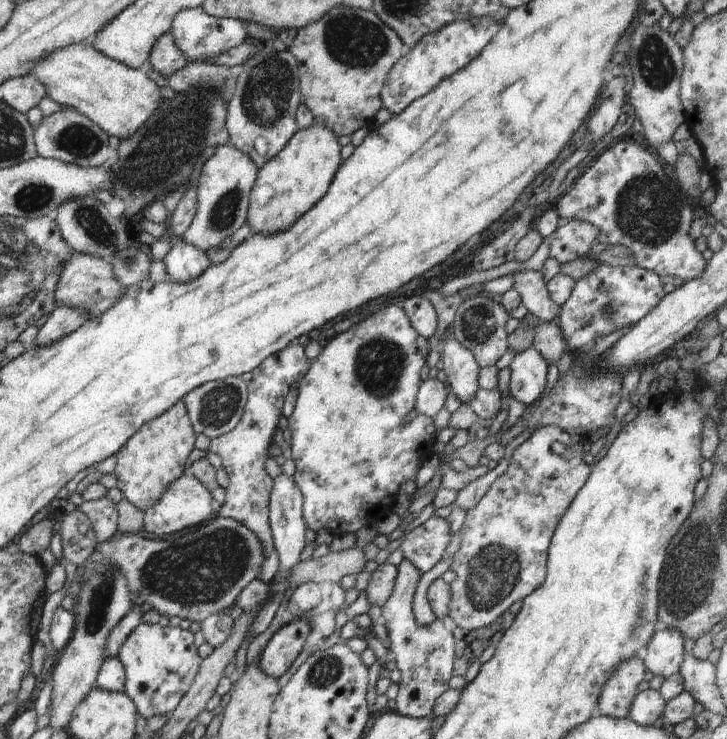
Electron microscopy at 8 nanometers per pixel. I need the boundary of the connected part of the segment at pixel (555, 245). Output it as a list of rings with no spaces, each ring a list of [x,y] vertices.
[[[571,220],[565,226],[557,228],[548,239],[550,239],[549,244],[549,256],[558,260],[560,265],[582,259],[584,254],[592,248],[592,245],[598,242],[599,232],[595,226],[592,226],[589,222]]]

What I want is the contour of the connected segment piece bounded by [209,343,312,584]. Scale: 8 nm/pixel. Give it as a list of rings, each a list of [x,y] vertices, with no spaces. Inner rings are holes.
[[[290,343],[286,348],[270,355],[258,368],[252,371],[252,379],[247,383],[247,401],[237,425],[226,434],[210,441],[209,452],[218,454],[222,468],[228,475],[227,495],[222,506],[217,506],[216,515],[241,522],[262,542],[265,563],[259,578],[270,584],[279,569],[279,556],[274,548],[269,525],[269,496],[274,479],[266,472],[265,462],[269,456],[272,436],[278,429],[282,406],[290,388],[300,382],[310,370],[312,360],[306,357],[304,347]]]

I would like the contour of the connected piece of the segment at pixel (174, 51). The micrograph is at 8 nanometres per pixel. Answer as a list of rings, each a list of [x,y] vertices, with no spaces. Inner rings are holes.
[[[168,32],[154,43],[147,62],[154,72],[169,77],[182,70],[189,60],[177,49],[173,36]]]

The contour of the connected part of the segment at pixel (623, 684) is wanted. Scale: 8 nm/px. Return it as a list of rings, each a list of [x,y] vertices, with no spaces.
[[[638,656],[620,663],[601,690],[597,713],[615,719],[630,719],[629,712],[633,700],[646,686],[644,674],[645,664]]]

